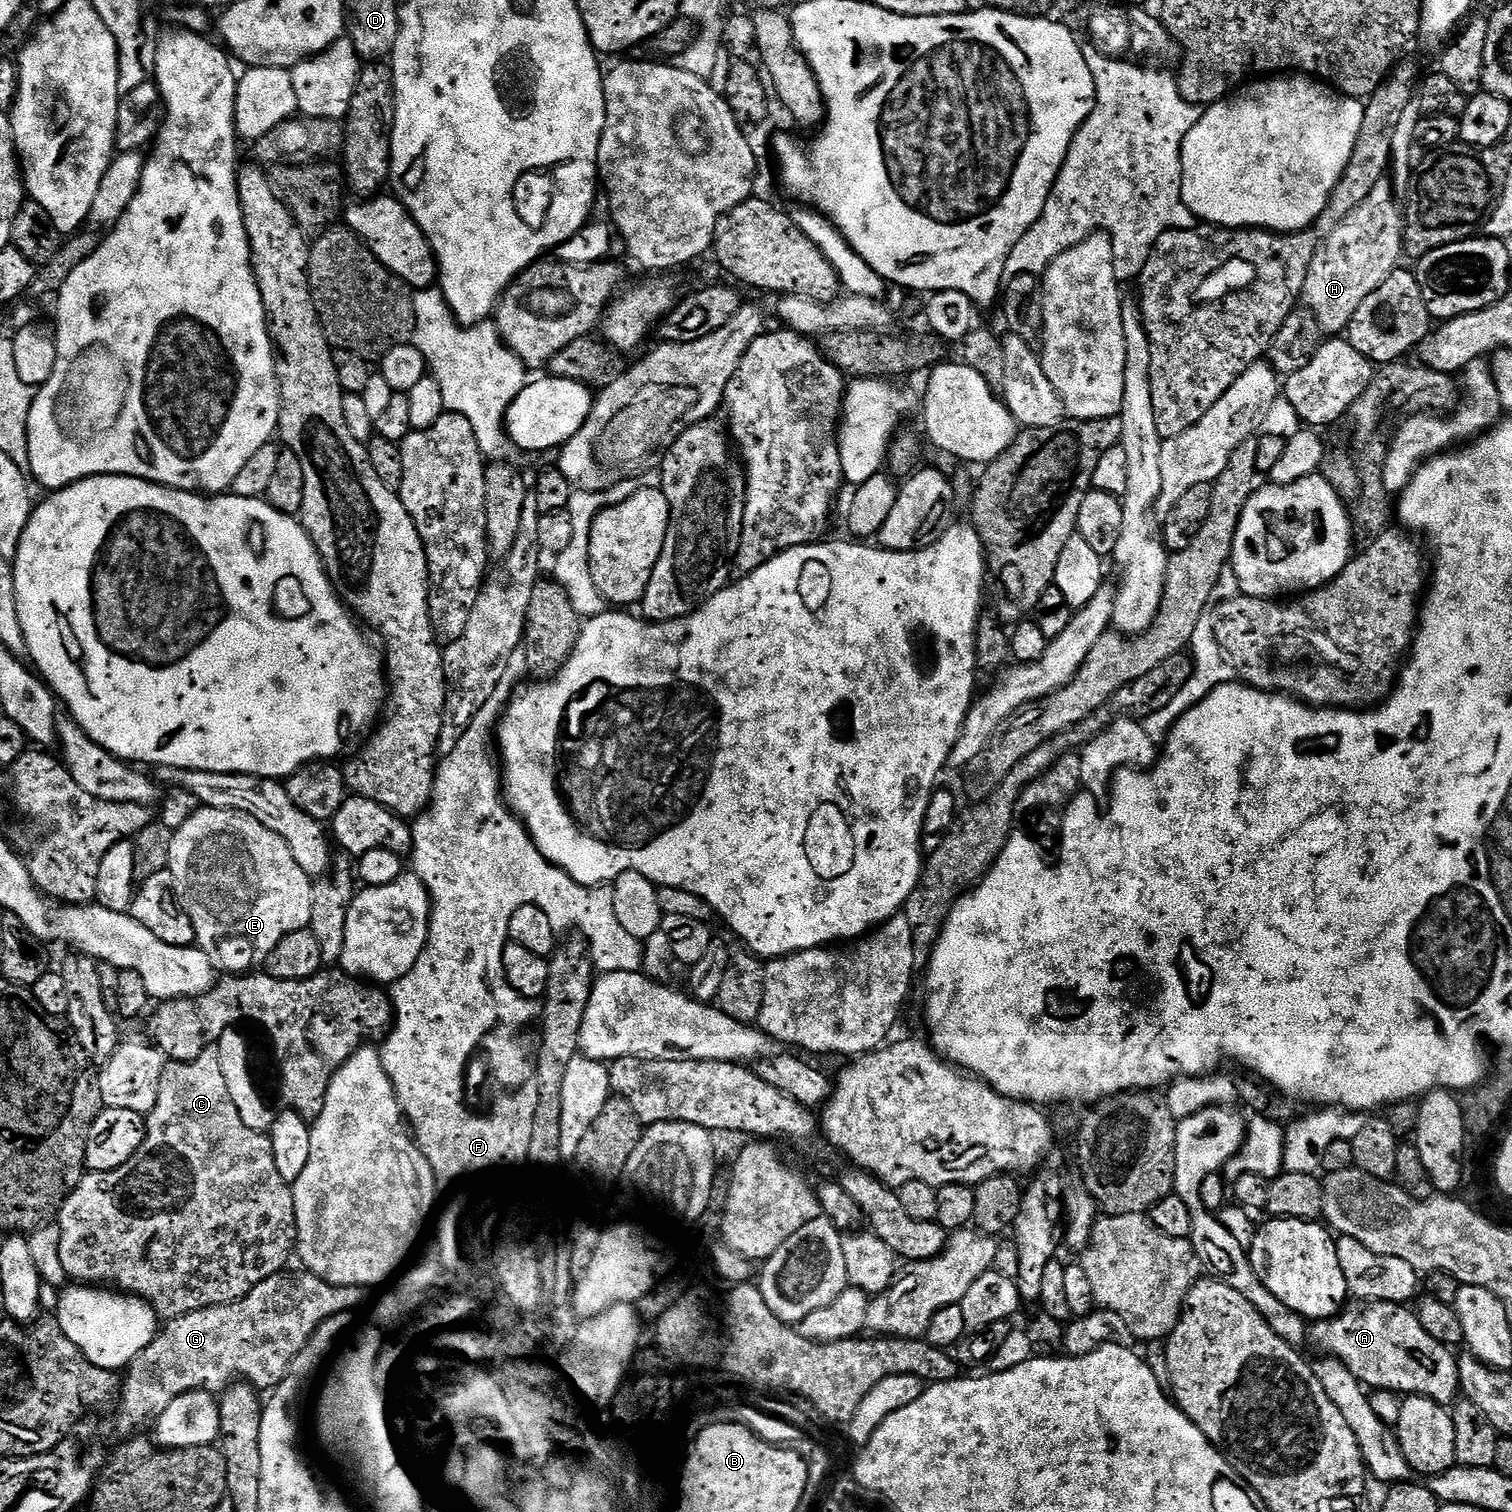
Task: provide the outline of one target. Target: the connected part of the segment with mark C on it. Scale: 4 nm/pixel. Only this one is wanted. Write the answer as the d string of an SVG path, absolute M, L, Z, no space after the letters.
M219 1047L207 1048L198 1054L198 1058L184 1063L165 1063L162 1082L158 1086L158 1102L146 1116L142 1146L138 1146L134 1158L130 1158L130 1162L122 1162L118 1170L85 1171L76 1189L66 1198L58 1217L58 1225L61 1230L58 1254L69 1281L83 1282L88 1286L112 1286L117 1280L125 1293L147 1301L160 1318L181 1316L215 1304L234 1302L246 1295L258 1282L270 1278L283 1265L280 1263L293 1247L296 1230L292 1185L286 1183L282 1174L278 1174L278 1166L274 1166L274 1146L270 1146L268 1133L250 1130L250 1126L242 1122L242 1114L238 1114L238 1106L234 1106L234 1098L230 1098L230 1089L226 1087L226 1077L222 1075Z

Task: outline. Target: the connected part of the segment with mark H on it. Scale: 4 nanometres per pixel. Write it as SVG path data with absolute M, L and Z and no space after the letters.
M1391 179L1380 180L1378 186L1374 186L1374 190L1366 194L1366 202L1362 202L1353 212L1346 214L1314 254L1310 270L1306 274L1302 304L1320 323L1325 333L1343 333L1350 318L1354 318L1354 310L1358 310L1358 306L1362 306L1362 302L1366 302L1366 298L1374 294L1374 290L1378 290L1378 286L1382 286L1382 282L1386 282L1386 278L1390 278L1390 274L1396 271L1401 263L1406 216L1402 211L1401 201L1400 204L1398 201L1400 200L1392 187Z

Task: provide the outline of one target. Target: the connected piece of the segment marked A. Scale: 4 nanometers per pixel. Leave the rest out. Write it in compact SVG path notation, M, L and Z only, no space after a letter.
M1354 1300L1344 1306L1340 1315L1332 1318L1330 1336L1326 1336L1324 1328L1326 1326L1322 1326L1322 1332L1316 1332L1318 1342L1322 1342L1324 1346L1328 1344L1328 1348L1340 1348L1338 1359L1343 1361L1365 1387L1402 1392L1404 1396L1426 1396L1445 1406L1453 1405L1459 1397L1460 1379L1458 1378L1457 1357L1451 1353L1453 1351L1447 1345L1438 1342L1436 1338L1426 1333L1422 1324L1418 1322L1415 1311L1407 1305L1388 1303L1385 1300Z

